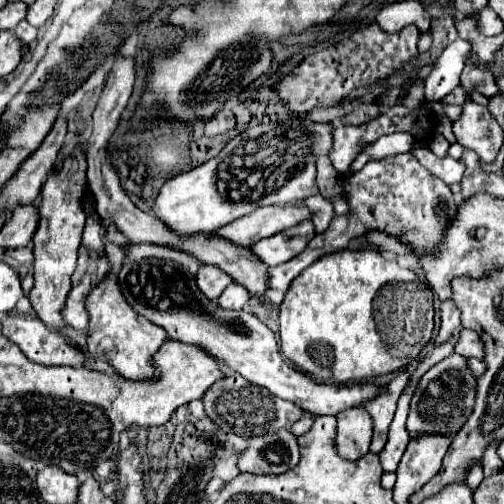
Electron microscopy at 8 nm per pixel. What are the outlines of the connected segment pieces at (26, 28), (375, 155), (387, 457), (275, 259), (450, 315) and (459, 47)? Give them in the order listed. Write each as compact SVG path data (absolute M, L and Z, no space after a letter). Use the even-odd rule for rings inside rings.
M22 20L18 26L16 26L16 36L18 36L18 40L22 42L22 44L30 44L34 38L36 38L36 28L34 26L30 26L26 20Z
M404 132L386 134L386 136L378 138L374 144L370 144L370 148L366 152L358 154L358 158L350 166L350 172L362 170L362 166L368 160L380 160L386 156L396 156L402 152L410 152L410 148L412 148L412 134L404 134Z
M404 392L398 400L398 410L394 414L394 420L390 424L390 432L388 432L388 442L384 446L384 450L380 452L380 462L384 470L394 472L398 468L398 462L410 442L410 434L406 434L406 418L408 418L408 404L410 404L412 394Z
M300 222L298 226L286 228L270 238L264 238L260 242L256 242L252 248L254 254L260 256L260 260L268 266L278 266L284 264L288 260L292 260L294 256L298 256L310 242L310 238L314 238L314 226L312 222Z
M452 300L442 302L440 306L440 332L434 340L434 346L442 346L442 342L448 342L460 328L460 310Z
M454 40L436 60L432 72L426 78L426 98L442 100L460 84L460 74L464 68L464 56L470 52L470 42Z

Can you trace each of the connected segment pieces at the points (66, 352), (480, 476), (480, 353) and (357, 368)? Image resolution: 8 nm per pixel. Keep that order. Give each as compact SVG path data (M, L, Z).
M8 316L2 322L2 332L36 364L84 366L86 362L86 354L66 334L46 328L40 318Z
M473 463L472 467L468 470L467 484L472 488L476 488L480 482L484 480L484 473L480 463Z
M462 328L454 352L462 354L464 358L474 356L474 358L482 360L482 358L484 358L484 344L482 344L480 336L478 336L474 330L466 330L466 328Z
M364 248L364 250L338 250L334 254L326 254L322 258L318 258L312 266L308 266L302 274L298 274L294 278L294 282L290 284L284 302L280 304L280 348L284 352L284 356L294 362L298 368L302 368L306 374L310 374L314 380L320 382L334 382L334 384L344 384L350 380L362 380L362 378L372 378L372 376L382 376L388 372L396 372L400 368L404 368L406 364L410 364L420 350L430 342L432 336L432 328L434 328L434 306L432 306L434 294L430 290L430 286L426 286L424 280L420 280L420 276L412 270L404 270L400 268L396 262L388 262L386 258L382 258L382 254L378 250L372 248Z

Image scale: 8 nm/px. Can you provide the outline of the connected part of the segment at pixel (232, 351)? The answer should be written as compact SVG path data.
M168 258L162 260L146 260L146 262L130 262L124 264L118 272L118 282L130 306L154 322L162 326L168 338L200 346L214 360L230 366L238 374L242 374L248 382L256 386L268 388L282 400L290 400L302 410L318 416L318 414L338 414L348 408L362 406L382 392L386 386L376 384L352 384L352 386L334 386L334 384L318 384L308 378L304 372L288 366L278 352L278 342L274 332L260 322L248 308L242 310L222 310L218 302L210 302L194 284L194 274Z

